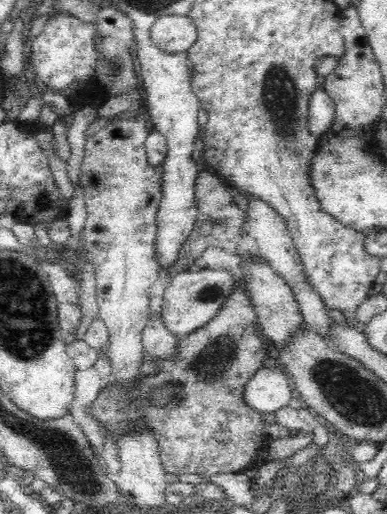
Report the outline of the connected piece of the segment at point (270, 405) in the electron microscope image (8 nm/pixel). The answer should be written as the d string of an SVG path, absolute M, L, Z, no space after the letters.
M281 366L271 369L262 367L244 388L244 401L248 407L265 414L285 407L295 391L288 384L287 374Z

